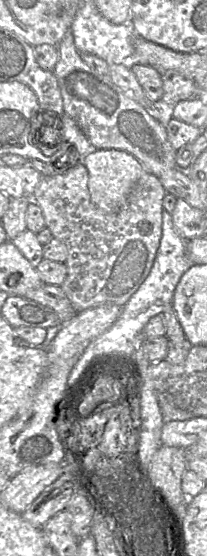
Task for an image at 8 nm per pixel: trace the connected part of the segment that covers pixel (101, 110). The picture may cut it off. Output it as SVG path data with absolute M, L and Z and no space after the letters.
M71 30L58 44L59 59L53 70L63 99L64 113L79 126L97 149L117 149L134 155L156 177L177 168L177 151L172 147L167 129L148 111L116 86L109 75L95 73L82 59Z

